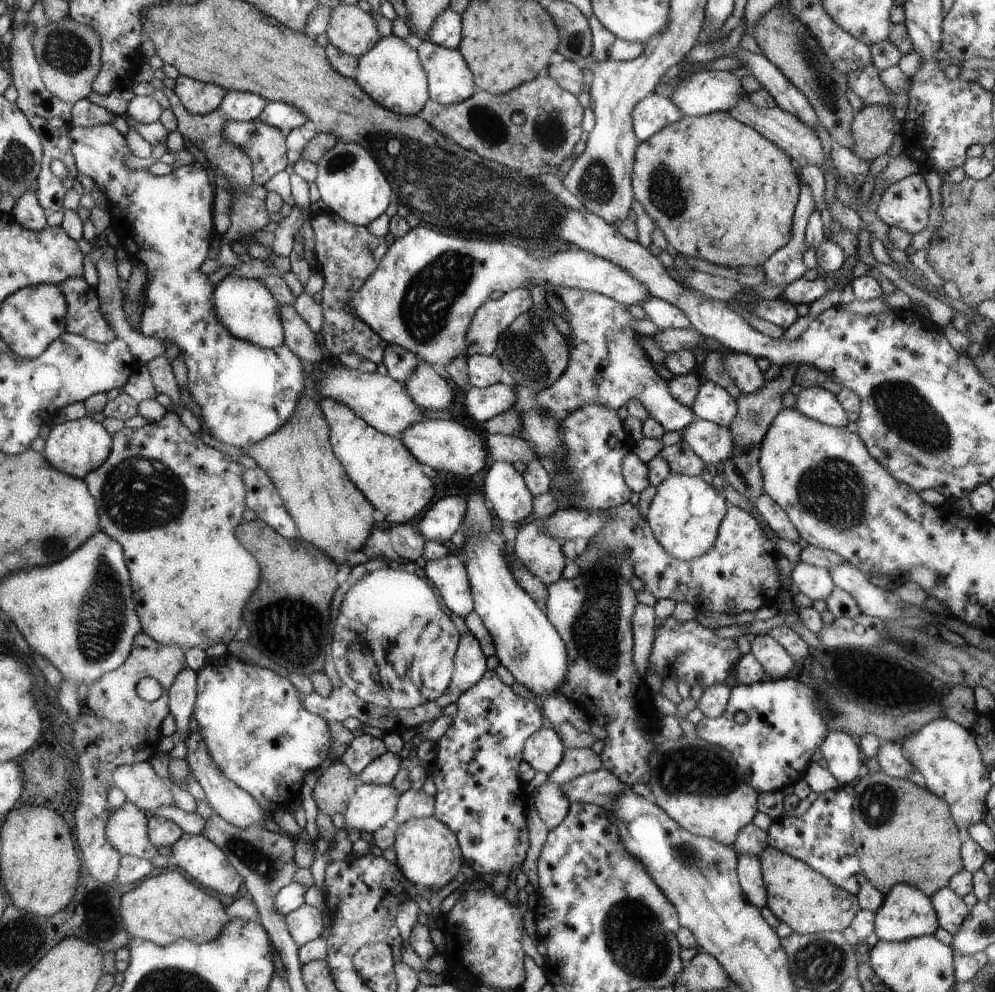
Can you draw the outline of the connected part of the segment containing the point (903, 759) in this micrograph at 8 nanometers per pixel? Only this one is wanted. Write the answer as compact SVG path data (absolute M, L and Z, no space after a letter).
M882 742L875 759L882 766L880 768L882 772L892 778L909 779L914 772L910 759L904 752L903 746L898 742Z

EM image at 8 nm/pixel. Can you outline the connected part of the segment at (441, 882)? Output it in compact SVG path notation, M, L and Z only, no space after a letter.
M418 817L394 826L396 865L413 885L444 888L453 880L462 880L462 848L452 830L434 817Z

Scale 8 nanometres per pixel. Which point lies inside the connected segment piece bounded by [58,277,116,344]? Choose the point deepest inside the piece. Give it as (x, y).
(85, 317)

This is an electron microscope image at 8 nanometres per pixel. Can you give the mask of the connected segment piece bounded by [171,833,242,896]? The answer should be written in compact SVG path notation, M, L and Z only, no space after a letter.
M183 833L179 840L172 845L172 858L174 858L175 866L188 872L189 877L194 881L201 882L201 885L209 886L222 894L234 896L240 886L242 886L242 878L240 873L235 869L229 858L226 858L226 852L211 841L204 834L193 835Z

